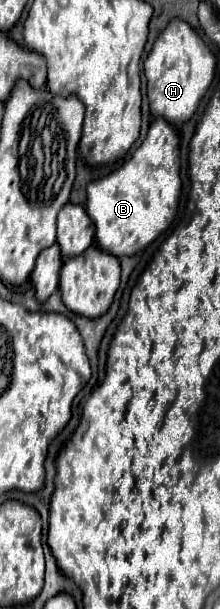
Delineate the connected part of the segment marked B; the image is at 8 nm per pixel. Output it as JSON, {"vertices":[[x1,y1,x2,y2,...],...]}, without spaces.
{"vertices":[[155,119,145,141,135,149,131,159,103,179,89,183,85,209,95,223,95,241,99,249,115,255,135,255,157,239,173,221,181,193,179,177,179,137,175,129]]}

